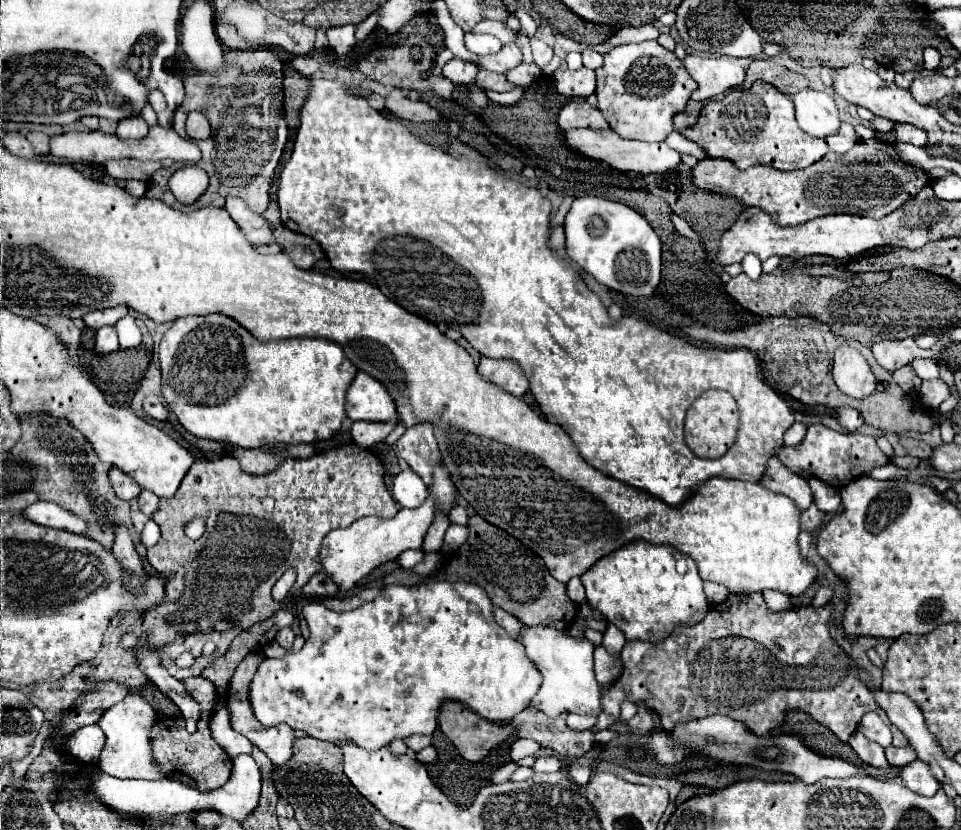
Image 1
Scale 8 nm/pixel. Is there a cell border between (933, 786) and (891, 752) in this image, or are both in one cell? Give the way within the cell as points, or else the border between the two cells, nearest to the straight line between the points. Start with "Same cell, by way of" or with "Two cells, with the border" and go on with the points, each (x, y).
Two cells, with the border (898, 770), (899, 768), (904, 768), (906, 765), (909, 765), (910, 763), (912, 763), (912, 761), (915, 761), (917, 758)

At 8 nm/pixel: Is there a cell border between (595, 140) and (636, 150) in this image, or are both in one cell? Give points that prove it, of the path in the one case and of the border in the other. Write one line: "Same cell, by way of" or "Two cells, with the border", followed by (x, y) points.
Same cell, by way of (616, 149)

